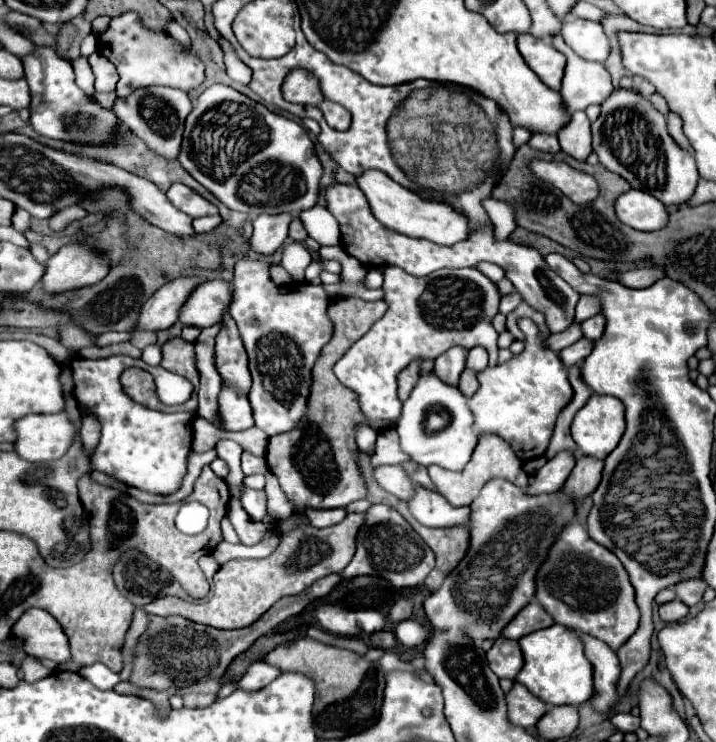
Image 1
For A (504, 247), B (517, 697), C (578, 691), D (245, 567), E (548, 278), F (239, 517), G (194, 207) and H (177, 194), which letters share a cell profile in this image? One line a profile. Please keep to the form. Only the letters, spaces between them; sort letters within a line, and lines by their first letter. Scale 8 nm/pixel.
A E
B
C
D
F
G H

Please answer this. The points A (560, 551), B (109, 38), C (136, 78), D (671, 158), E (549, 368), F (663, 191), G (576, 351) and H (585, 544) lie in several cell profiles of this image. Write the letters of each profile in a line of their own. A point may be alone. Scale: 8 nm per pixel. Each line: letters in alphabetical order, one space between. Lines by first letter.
A H
B C
D F
E
G

